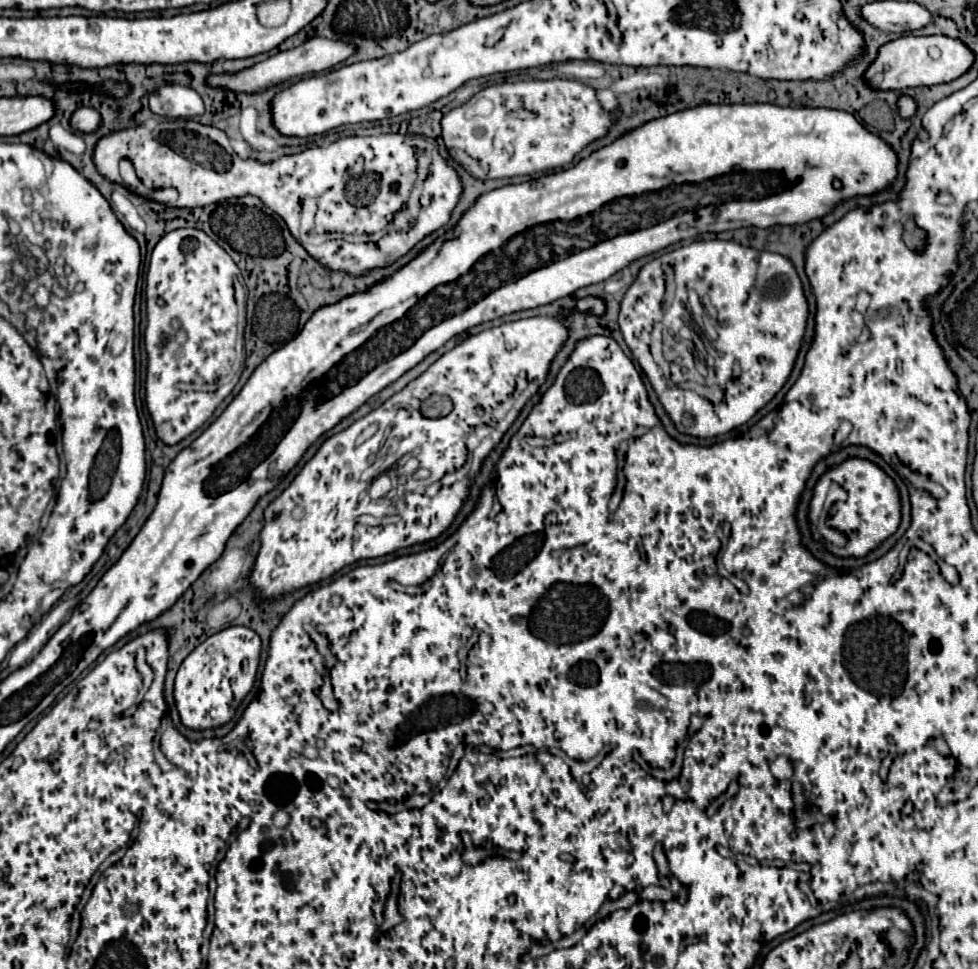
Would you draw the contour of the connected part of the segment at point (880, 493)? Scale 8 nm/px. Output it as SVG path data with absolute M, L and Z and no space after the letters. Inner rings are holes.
M848 457L846 461L830 467L826 473L820 475L820 479L816 481L814 489L812 489L812 499L810 499L810 511L808 511L808 519L810 528L814 538L818 541L820 535L815 529L826 501L827 494L832 483L838 483L846 489L848 497L846 501L836 501L830 507L830 515L826 519L826 523L834 529L838 529L840 533L844 533L848 537L844 547L834 547L830 543L824 543L824 547L836 555L836 557L850 557L850 559L858 559L858 557L866 557L870 551L874 551L882 541L886 541L892 533L896 533L900 521L902 521L902 511L900 511L900 493L898 487L894 483L894 479L880 469L876 463L868 461L868 459L860 459L860 457Z

